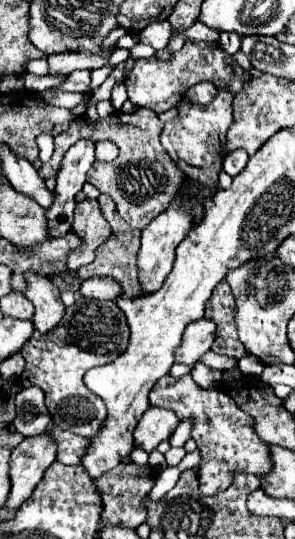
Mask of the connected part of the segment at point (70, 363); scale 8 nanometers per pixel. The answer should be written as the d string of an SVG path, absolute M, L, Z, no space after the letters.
M78 299L66 309L62 325L54 333L34 333L30 341L22 347L22 357L26 359L24 373L20 375L20 385L36 385L46 395L46 407L52 421L70 433L82 437L96 437L108 417L104 401L84 385L84 373L90 367L106 365L118 359L130 341L130 327L126 315L114 301L86 301Z

